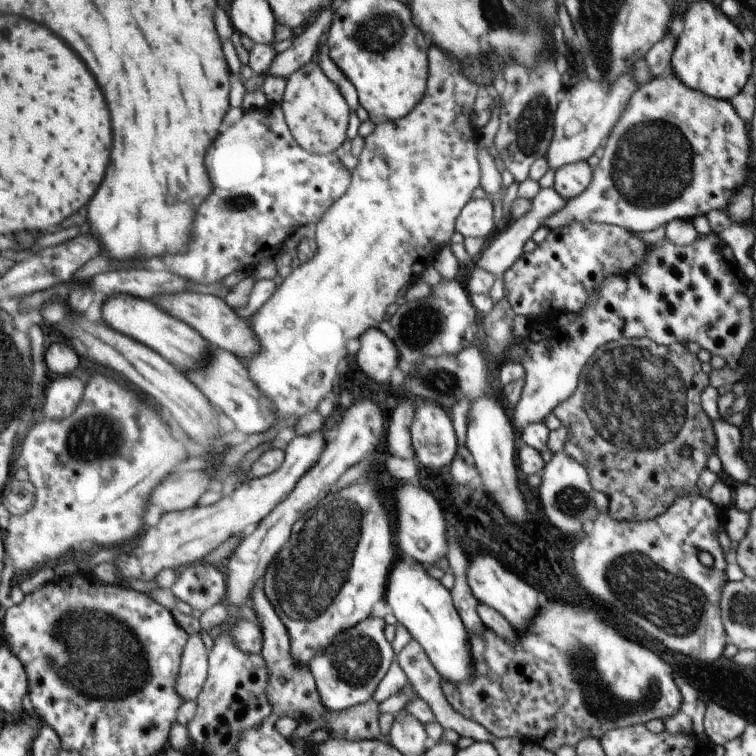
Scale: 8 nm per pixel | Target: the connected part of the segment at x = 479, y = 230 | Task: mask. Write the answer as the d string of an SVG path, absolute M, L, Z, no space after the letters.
M488 199L470 200L462 208L455 223L456 232L459 232L463 238L481 237L485 239L494 228L493 209Z

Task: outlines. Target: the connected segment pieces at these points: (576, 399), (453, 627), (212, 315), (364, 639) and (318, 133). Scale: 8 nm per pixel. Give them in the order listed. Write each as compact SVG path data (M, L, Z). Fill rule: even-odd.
M621 338L615 340L615 342L605 344L603 348L599 348L599 352L596 352L595 356L583 366L576 390L569 398L559 403L554 412L562 425L568 426L568 434L566 436L568 440L581 448L583 454L585 454L585 458L587 458L584 469L586 470L590 485L594 490L602 492L610 499L609 516L615 516L615 520L629 518L629 516L631 516L631 520L649 520L665 512L671 506L671 503L675 502L675 498L694 495L699 492L699 484L703 484L703 472L707 472L707 468L711 469L712 464L707 464L708 456L716 452L716 438L713 432L712 420L707 417L699 403L699 395L707 385L707 375L701 371L701 365L697 357L694 354L690 354L684 345L679 343L663 347L649 339ZM661 353L664 354L663 358L667 358L667 360L661 360L661 357L659 357ZM682 447L687 447L691 450L689 458L683 458L680 455ZM623 504L625 506L631 504L631 510L625 512L625 514L621 512Z
M410 559L401 560L399 564L395 562L387 583L385 602L391 608L395 620L410 634L410 638L423 647L440 677L449 683L460 683L471 678L473 668L469 633L454 602L451 602L449 592L435 578L425 574L423 566Z
M191 291L178 292L174 295L161 296L161 306L171 313L175 318L192 326L201 336L204 336L211 346L224 348L226 351L234 352L241 360L250 357L261 348L259 341L251 330L249 319L243 320L237 316L237 312L222 297L194 293Z
M367 617L355 627L340 633L327 650L312 661L309 668L317 680L327 710L343 711L372 698L375 686L381 680L381 672L387 672L393 660L391 646L384 637L384 625L382 618Z
M319 62L307 63L300 71L287 79L282 102L287 124L291 132L307 152L326 155L337 150L345 140L347 128L347 103L339 89L327 78Z

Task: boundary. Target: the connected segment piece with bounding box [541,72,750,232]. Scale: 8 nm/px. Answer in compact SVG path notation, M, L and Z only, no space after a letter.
M673 72L653 77L631 95L626 111L603 144L601 158L592 168L592 179L587 188L566 200L541 226L555 230L570 223L590 220L597 224L615 225L629 232L641 232L666 226L672 220L692 220L709 211L725 212L730 196L742 187L750 173L749 138L741 119L730 102L689 88Z

